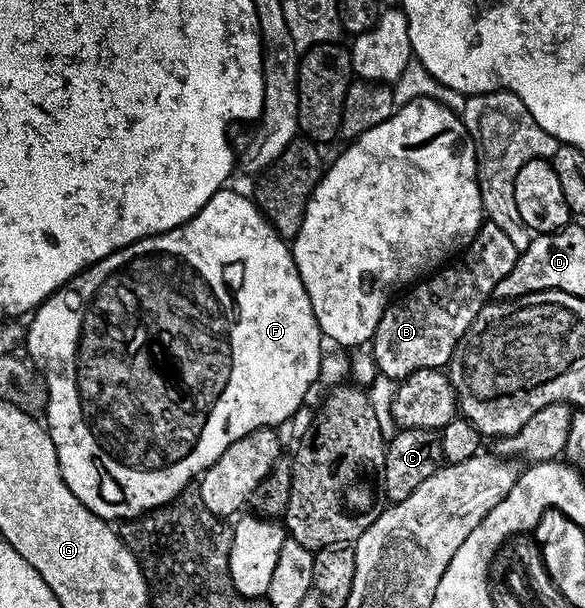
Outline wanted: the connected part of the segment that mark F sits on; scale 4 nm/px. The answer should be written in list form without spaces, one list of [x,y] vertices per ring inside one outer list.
[[[229,189],[216,192],[188,222],[179,227],[138,239],[90,264],[65,287],[53,291],[39,307],[34,308],[29,319],[30,327],[28,323],[24,331],[24,347],[30,351],[46,351],[44,426],[50,432],[52,445],[56,445],[60,473],[78,500],[107,521],[134,519],[163,507],[184,488],[191,486],[203,471],[207,471],[216,457],[232,445],[232,441],[240,441],[240,437],[262,427],[277,428],[277,423],[292,418],[298,406],[305,401],[310,386],[319,382],[318,370],[324,354],[324,336],[312,313],[312,301],[308,301],[304,281],[294,264],[293,250],[287,240],[270,226],[249,194],[241,195]]]

